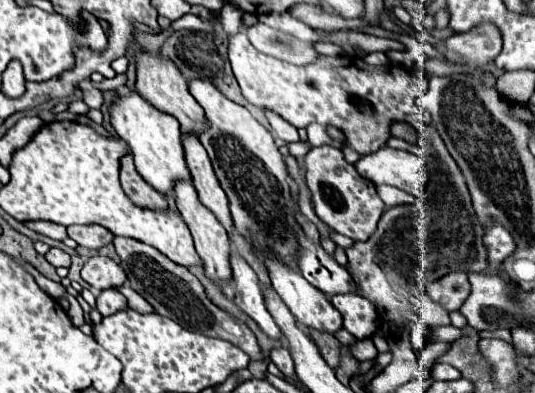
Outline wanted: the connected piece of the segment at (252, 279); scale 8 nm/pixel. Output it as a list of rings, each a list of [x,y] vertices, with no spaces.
[[[234,249],[230,255],[230,265],[234,273],[234,287],[236,287],[234,303],[258,323],[264,335],[268,335],[270,339],[282,339],[282,331],[266,307],[266,299],[264,299],[258,275]]]

